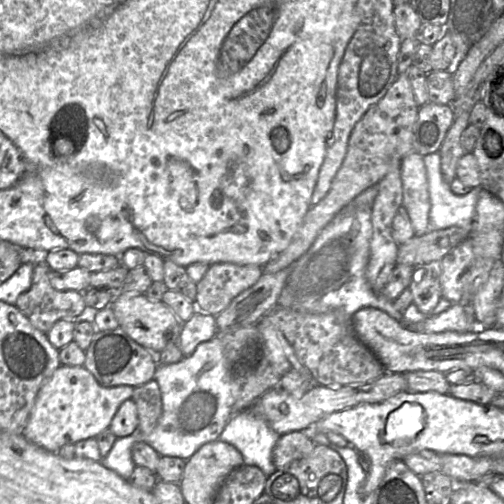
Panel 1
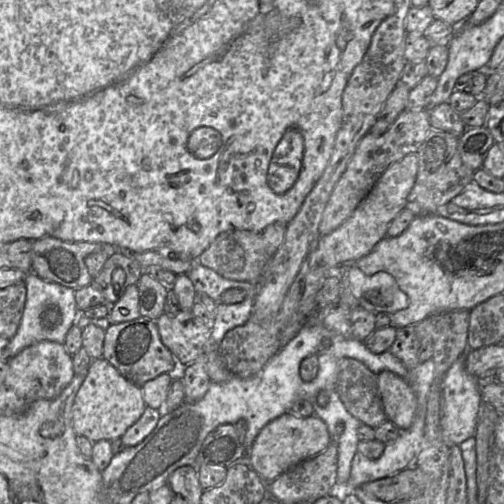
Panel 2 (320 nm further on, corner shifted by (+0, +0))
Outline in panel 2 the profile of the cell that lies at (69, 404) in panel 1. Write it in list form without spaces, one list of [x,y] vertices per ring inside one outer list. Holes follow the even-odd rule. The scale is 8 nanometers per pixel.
[[[103,358],[93,360],[87,369],[87,376],[79,388],[72,406],[72,424],[76,435],[84,436],[91,442],[112,441],[121,438],[145,411],[141,387],[126,379],[119,371]]]

